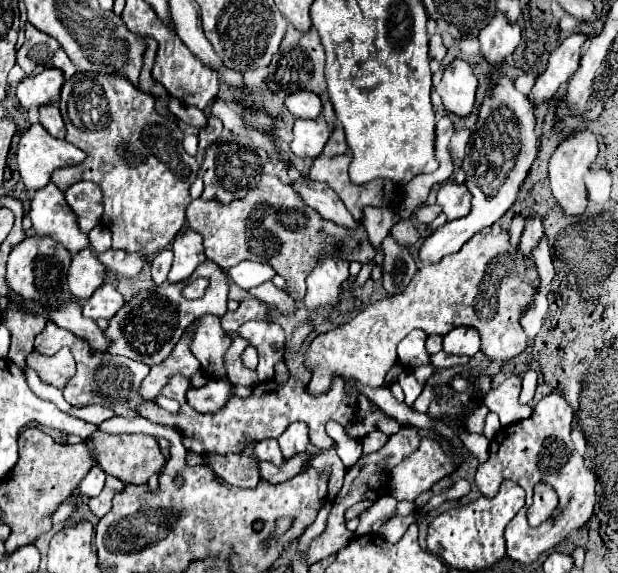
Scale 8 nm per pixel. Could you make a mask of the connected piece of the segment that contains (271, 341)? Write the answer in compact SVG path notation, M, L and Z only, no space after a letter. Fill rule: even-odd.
M250 321L244 323L236 337L242 337L250 341L260 353L260 365L256 369L260 381L274 379L274 367L276 363L284 361L284 343L286 335L278 323L266 323L266 321Z

